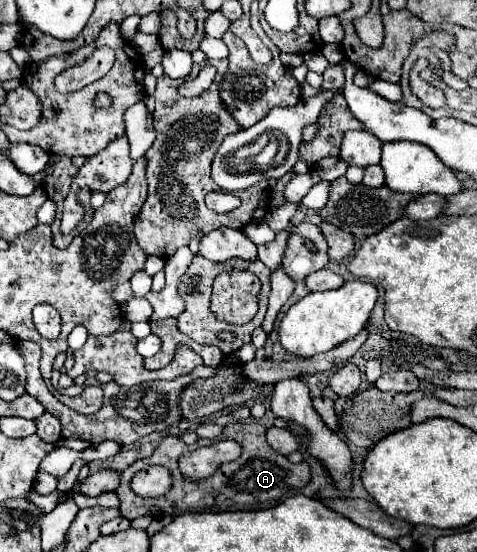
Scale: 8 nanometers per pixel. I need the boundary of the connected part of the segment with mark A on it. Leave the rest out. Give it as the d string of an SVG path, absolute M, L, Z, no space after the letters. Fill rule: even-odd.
M233 421L233 423L225 425L221 439L239 441L243 445L243 453L237 461L223 465L223 469L219 473L209 477L209 481L201 481L201 483L183 481L179 467L177 467L177 459L183 453L189 453L189 451L199 449L203 445L211 445L211 441L199 439L193 445L185 445L179 437L167 435L159 443L159 447L153 451L151 457L137 463L139 465L137 469L129 467L121 473L121 485L117 489L117 497L121 499L121 515L127 517L129 521L133 521L133 519L137 519L149 511L153 515L177 515L177 513L185 513L185 511L229 511L229 509L239 509L239 507L251 507L251 509L259 507L261 509L261 507L267 507L269 503L279 503L279 499L285 499L283 495L287 491L301 489L311 481L311 467L305 461L293 465L285 455L279 455L277 451L273 451L269 447L269 443L265 441L265 433L267 433L267 427L255 425L255 423ZM143 465L163 465L169 469L169 473L173 477L173 485L165 495L151 499L151 497L139 497L137 493L133 493L133 489L131 489L133 473L143 469Z

